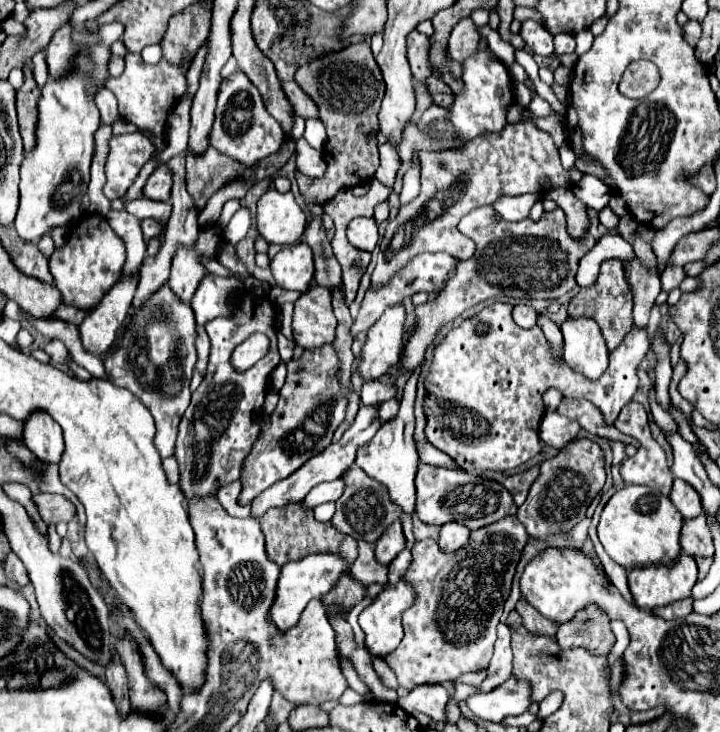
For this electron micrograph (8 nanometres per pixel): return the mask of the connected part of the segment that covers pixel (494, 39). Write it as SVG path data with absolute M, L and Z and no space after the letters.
M488 25L482 27L482 29L478 29L478 31L480 31L482 37L490 37L490 49L494 49L494 53L500 55L500 59L502 59L504 63L514 63L514 61L516 61L516 57L514 57L514 47L512 47L508 41L504 41L498 31L490 29Z

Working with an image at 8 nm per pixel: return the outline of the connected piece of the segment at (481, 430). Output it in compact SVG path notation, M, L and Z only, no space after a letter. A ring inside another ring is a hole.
M494 303L486 309L482 309L478 315L466 319L460 327L452 329L434 349L434 359L430 373L424 381L426 397L424 397L424 417L426 417L426 439L436 449L444 451L454 459L454 463L476 477L484 477L486 471L498 471L506 473L520 465L524 465L528 459L538 455L542 451L539 426L545 414L546 408L542 395L554 387L560 389L564 397L572 399L588 399L592 401L606 417L608 423L614 423L614 417L618 417L620 409L628 405L638 389L638 363L648 353L648 333L646 329L634 327L622 343L610 353L610 365L604 371L604 375L598 381L590 381L582 377L580 373L572 371L564 359L556 359L550 351L550 343L544 337L540 327L522 329L512 319L512 307L508 303ZM476 323L488 323L490 331L486 335L476 335ZM458 407L468 409L470 413L458 413Z

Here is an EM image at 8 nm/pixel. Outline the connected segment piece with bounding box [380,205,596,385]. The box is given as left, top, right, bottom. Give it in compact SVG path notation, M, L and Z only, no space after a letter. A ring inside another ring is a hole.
M484 205L462 217L458 229L466 237L474 239L476 253L474 257L458 263L456 273L450 277L440 295L416 307L416 327L414 337L410 337L410 349L406 349L406 357L394 369L390 369L386 377L380 379L386 381L388 385L394 383L394 373L398 373L402 365L406 365L408 369L418 367L424 361L424 351L432 343L436 333L448 321L456 319L462 311L470 309L472 305L486 299L532 301L532 299L556 299L566 295L572 287L576 287L574 275L578 269L578 261L596 245L592 235L586 235L580 241L568 235L566 217L562 209L544 211L540 221L522 219L516 223L510 221L498 223L494 219L494 209L488 209L488 205Z

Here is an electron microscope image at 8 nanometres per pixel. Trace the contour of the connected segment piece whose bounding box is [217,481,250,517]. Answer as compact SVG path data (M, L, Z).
M240 481L220 487L217 492L218 500L224 505L224 509L228 513L232 513L234 517L250 517L250 505L248 507L240 507L237 503L238 485L240 485Z

